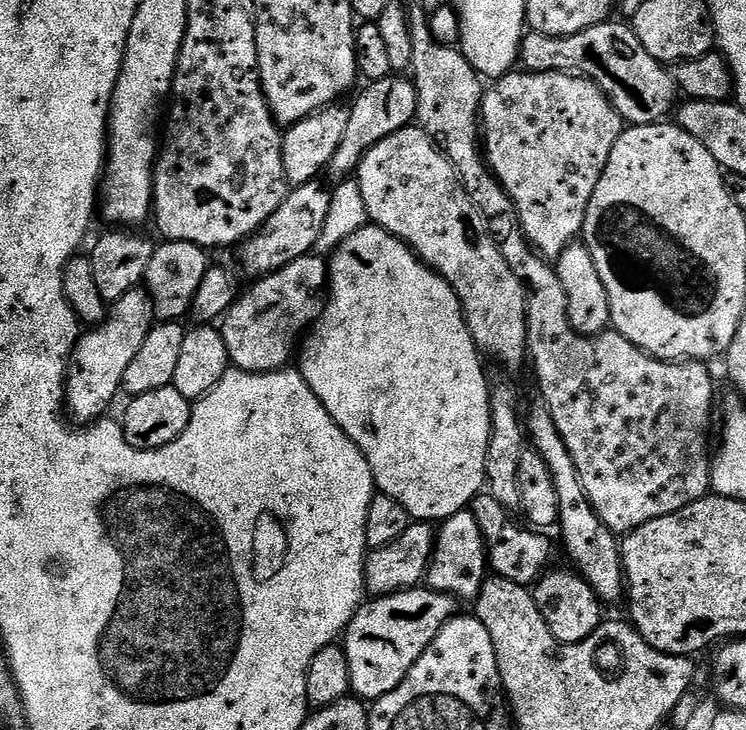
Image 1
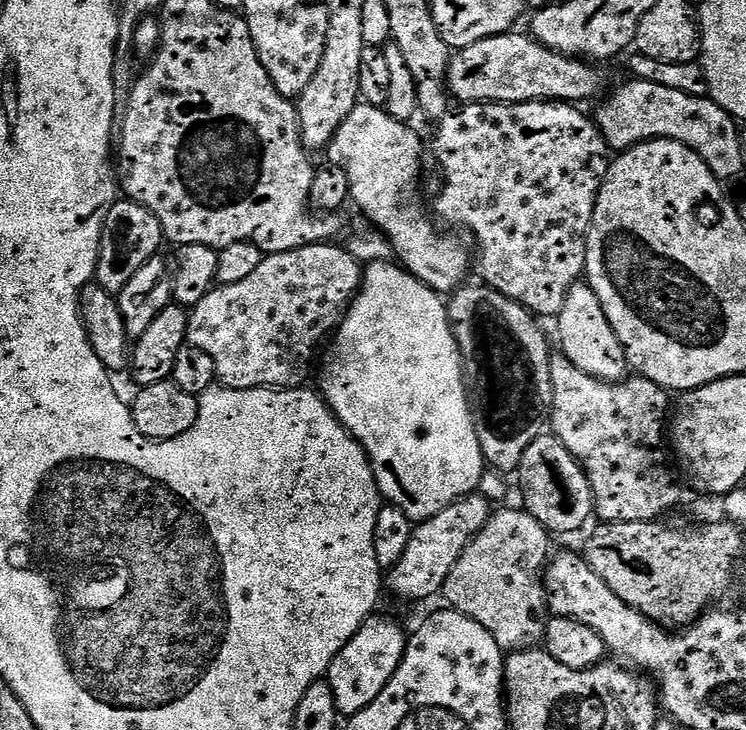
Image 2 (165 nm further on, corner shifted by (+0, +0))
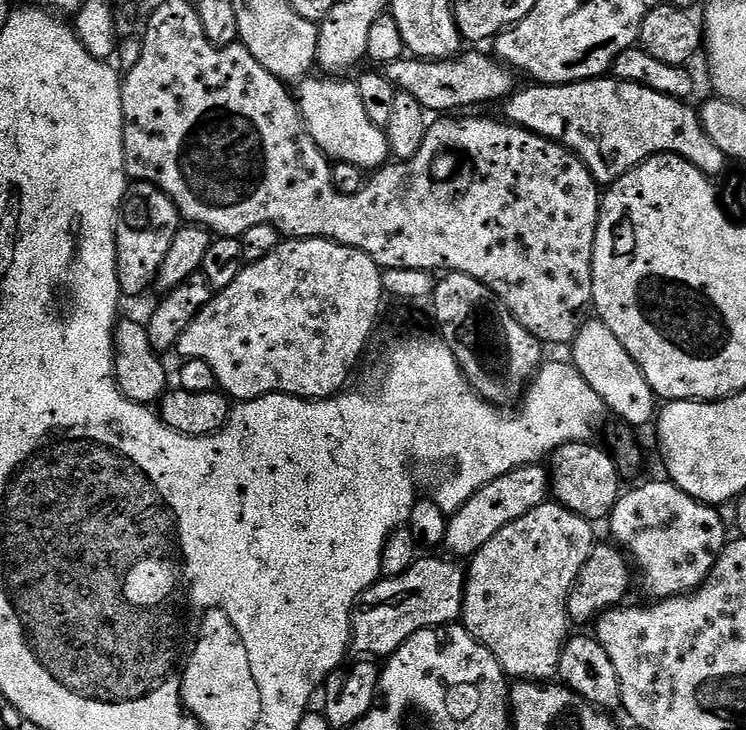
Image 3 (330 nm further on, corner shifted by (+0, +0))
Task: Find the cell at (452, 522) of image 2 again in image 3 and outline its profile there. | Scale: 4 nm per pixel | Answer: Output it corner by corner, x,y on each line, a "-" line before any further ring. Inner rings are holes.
543,463
527,464
521,468
515,468
513,472
502,474
502,478
482,486
482,490
478,490
478,494
474,494
474,498
466,501
457,512
451,513
443,547
449,548
453,552
449,552
453,557
471,558
475,556
478,550
482,550
482,546
486,546
486,542
490,542
490,538
494,538
494,534
498,534
498,530
506,530
506,526
510,526
510,522
518,522
518,518
530,514
530,510
534,510
538,505
545,503
549,496
550,472

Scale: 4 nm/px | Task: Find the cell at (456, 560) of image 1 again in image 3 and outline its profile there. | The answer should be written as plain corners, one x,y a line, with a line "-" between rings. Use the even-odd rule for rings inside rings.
545,502
530,510
530,514
518,518
518,522
510,522
506,530
498,530
498,534
471,557
464,582
462,626
494,654
505,676
520,682
548,682
557,675
564,641
570,635
568,595
592,553
592,528
589,521
562,505

